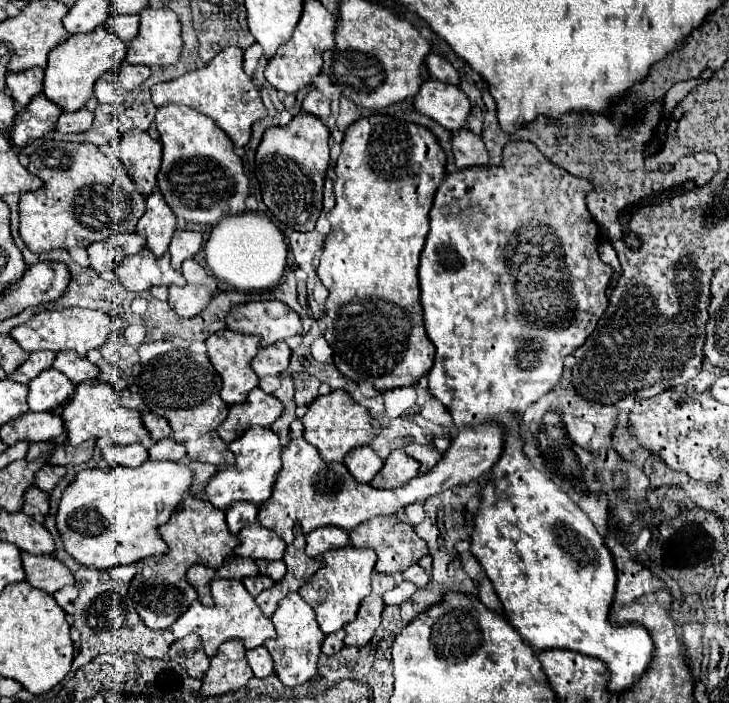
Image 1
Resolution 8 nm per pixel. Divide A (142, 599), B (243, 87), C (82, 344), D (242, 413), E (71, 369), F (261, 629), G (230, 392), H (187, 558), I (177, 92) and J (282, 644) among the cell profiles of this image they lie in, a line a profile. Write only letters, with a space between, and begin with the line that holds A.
A H
B I
C
D
E
F
G
J

